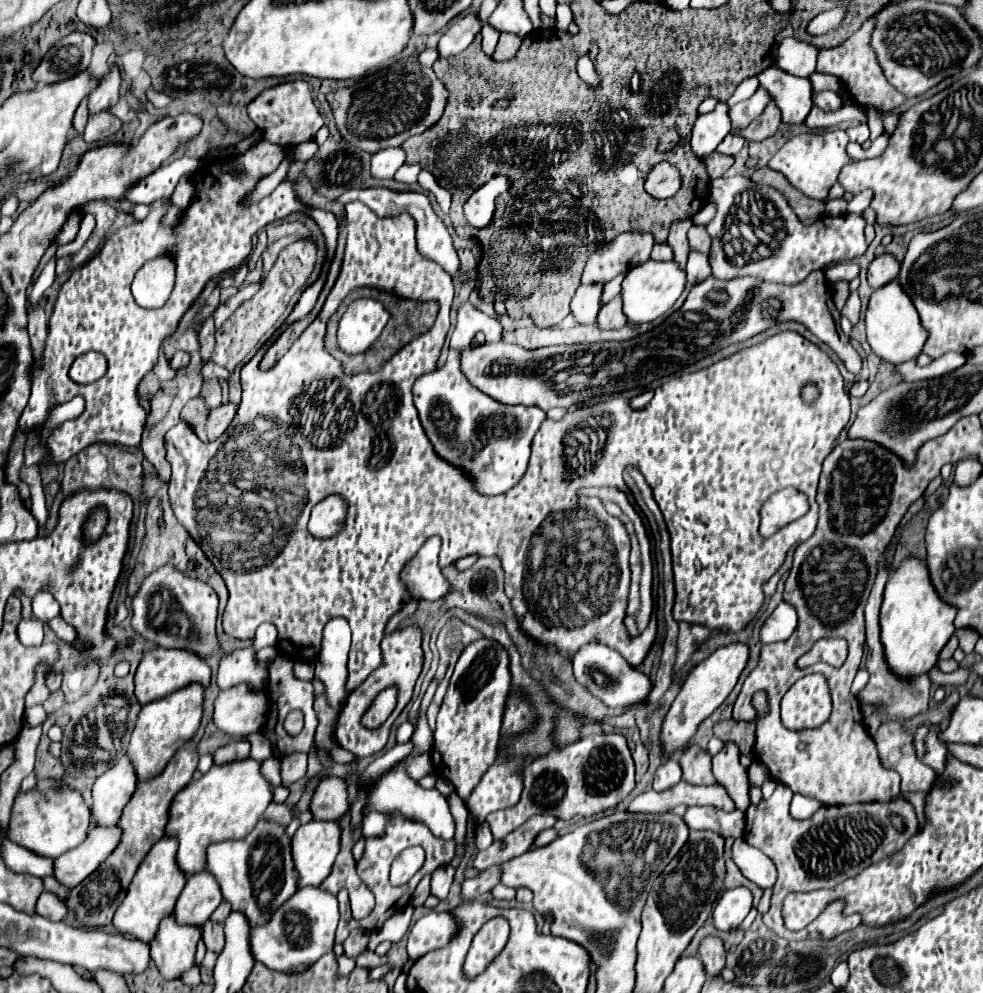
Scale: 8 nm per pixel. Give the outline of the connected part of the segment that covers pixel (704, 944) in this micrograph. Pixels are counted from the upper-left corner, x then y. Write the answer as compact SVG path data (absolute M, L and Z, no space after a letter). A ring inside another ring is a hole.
M704 936L698 948L698 956L706 968L708 976L716 976L722 972L726 962L726 950L720 936Z

